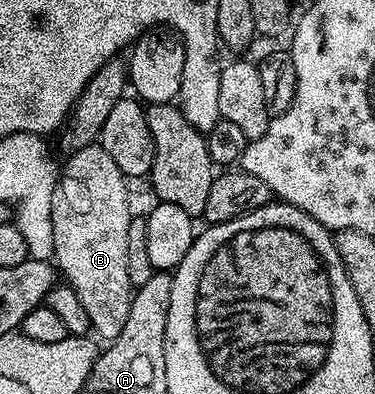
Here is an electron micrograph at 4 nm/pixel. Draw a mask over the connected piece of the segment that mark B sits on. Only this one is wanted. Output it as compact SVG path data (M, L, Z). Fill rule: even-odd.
M97 142L72 151L68 158L62 165L59 181L51 197L53 260L62 277L64 274L64 281L73 288L84 305L92 331L97 332L105 342L112 342L125 328L134 294L128 270L128 230L133 217L127 188L129 182L114 159L110 158L109 152Z

